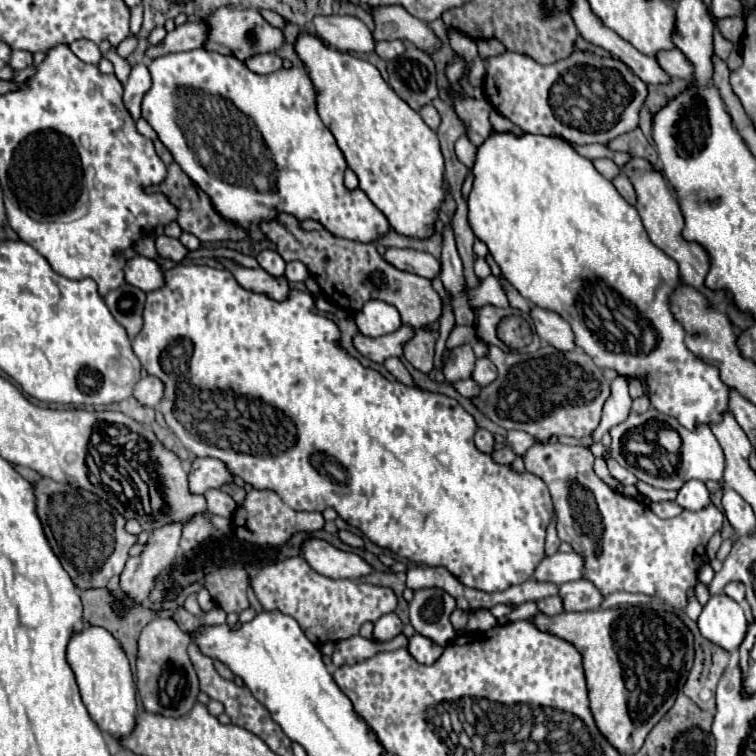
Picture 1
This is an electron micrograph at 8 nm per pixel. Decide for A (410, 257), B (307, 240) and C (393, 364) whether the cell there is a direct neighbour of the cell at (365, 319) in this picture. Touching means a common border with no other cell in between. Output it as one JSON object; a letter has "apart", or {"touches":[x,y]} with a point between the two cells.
{"A":"apart","B":{"touches":[383,301]},"C":"apart"}

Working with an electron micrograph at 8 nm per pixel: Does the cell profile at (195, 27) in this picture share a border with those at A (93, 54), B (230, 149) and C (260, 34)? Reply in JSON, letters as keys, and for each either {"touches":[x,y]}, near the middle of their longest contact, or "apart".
{"A":"apart","B":{"touches":[176,51]},"C":{"touches":[209,31]}}

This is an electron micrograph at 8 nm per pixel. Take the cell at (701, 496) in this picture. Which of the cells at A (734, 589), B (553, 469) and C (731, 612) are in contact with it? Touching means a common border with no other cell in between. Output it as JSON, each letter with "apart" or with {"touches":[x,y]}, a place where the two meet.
{"A":"apart","B":{"touches":[698,509]},"C":"apart"}

